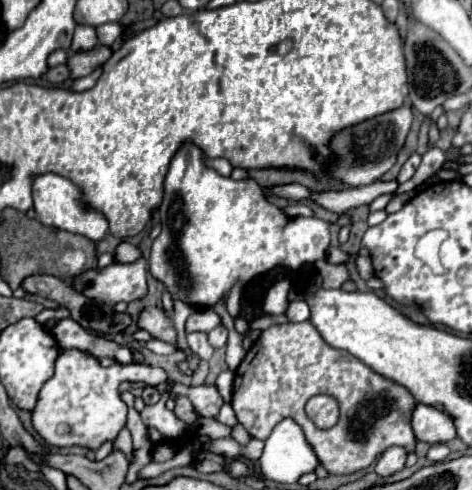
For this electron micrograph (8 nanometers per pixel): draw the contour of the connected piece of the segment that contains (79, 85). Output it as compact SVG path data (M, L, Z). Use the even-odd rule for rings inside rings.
M97 68L93 74L89 74L89 76L85 76L85 78L75 80L75 82L73 82L73 86L71 86L71 92L73 92L73 90L75 90L75 92L83 92L83 90L93 88L99 76L101 76L101 68Z

